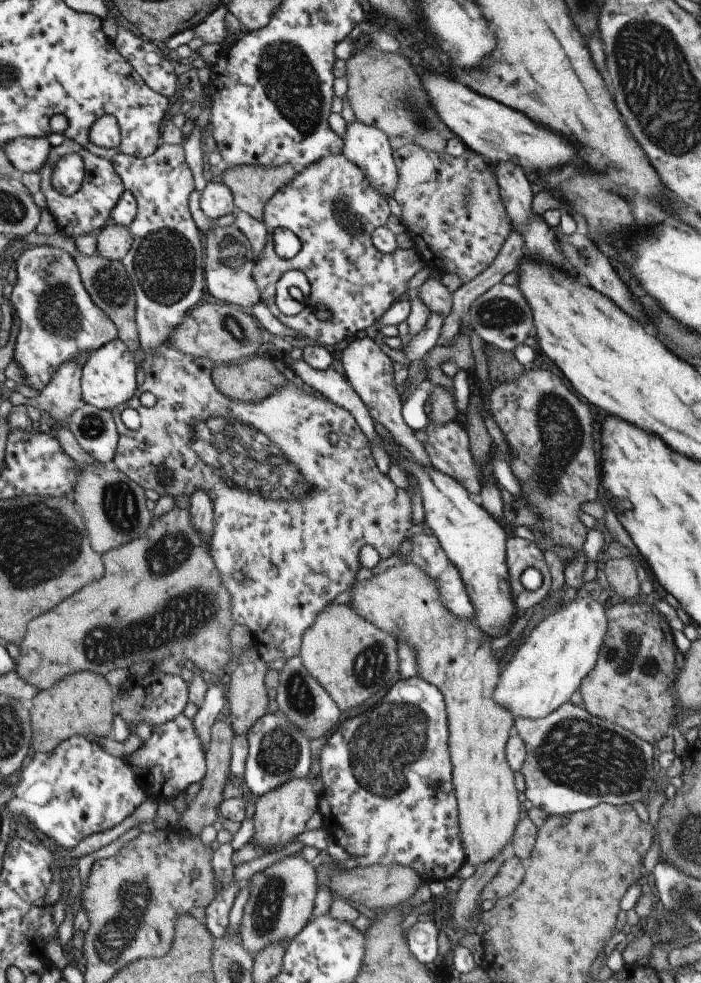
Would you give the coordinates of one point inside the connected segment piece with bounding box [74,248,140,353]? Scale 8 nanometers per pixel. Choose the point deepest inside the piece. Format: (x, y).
(111, 289)

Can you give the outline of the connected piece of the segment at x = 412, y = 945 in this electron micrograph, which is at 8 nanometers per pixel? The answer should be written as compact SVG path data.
M420 919L408 930L408 950L420 964L428 965L439 956L438 936L439 929L432 919Z

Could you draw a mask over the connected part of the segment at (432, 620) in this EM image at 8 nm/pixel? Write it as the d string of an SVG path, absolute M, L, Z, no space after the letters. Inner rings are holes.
M400 563L381 574L374 573L374 576L362 582L356 580L354 586L343 595L342 601L346 602L358 616L366 618L377 628L392 634L396 641L404 640L414 648L418 674L423 680L438 688L446 706L452 784L456 792L460 840L462 840L462 850L466 854L465 863L478 868L480 864L500 856L500 852L505 849L508 842L513 840L520 818L521 803L518 800L513 771L508 766L505 756L505 747L514 723L512 714L492 698L494 686L498 684L500 678L501 668L498 665L500 660L496 659L490 648L491 641L470 620L456 618L446 608L436 580L432 580L416 564Z

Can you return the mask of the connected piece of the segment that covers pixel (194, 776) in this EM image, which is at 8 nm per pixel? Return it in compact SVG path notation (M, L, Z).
M182 713L166 724L154 726L151 728L151 735L144 739L143 743L138 750L123 759L127 760L134 779L145 795L149 795L157 804L174 800L185 792L190 784L201 783L204 779L207 772L206 750L196 734L194 720L190 716Z

